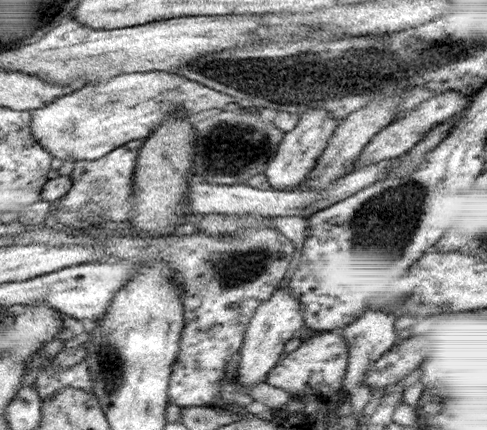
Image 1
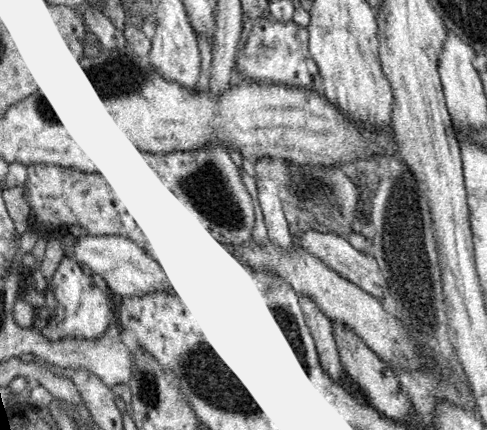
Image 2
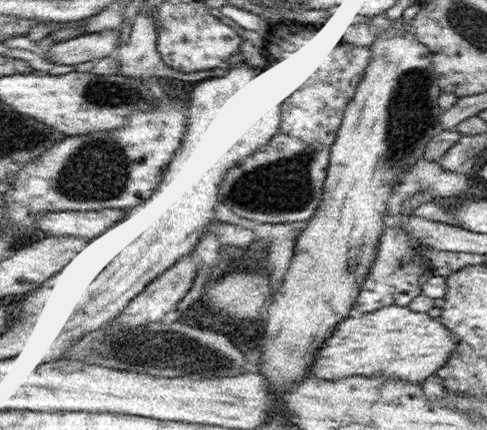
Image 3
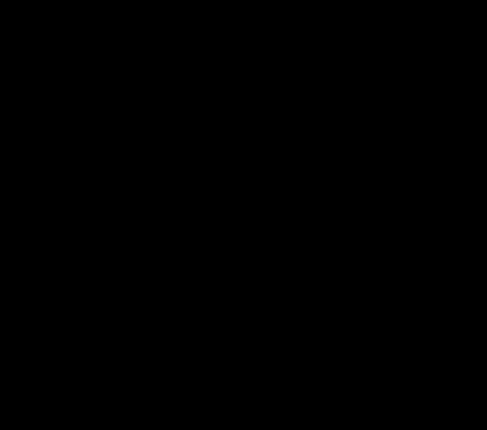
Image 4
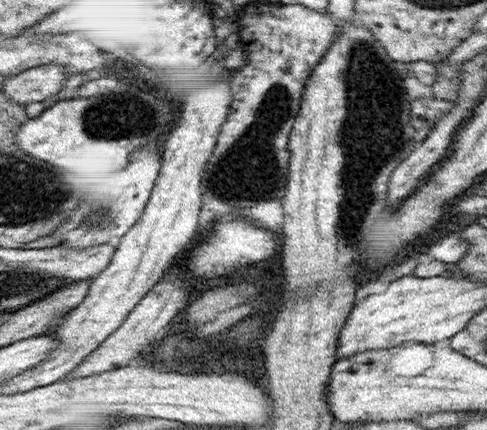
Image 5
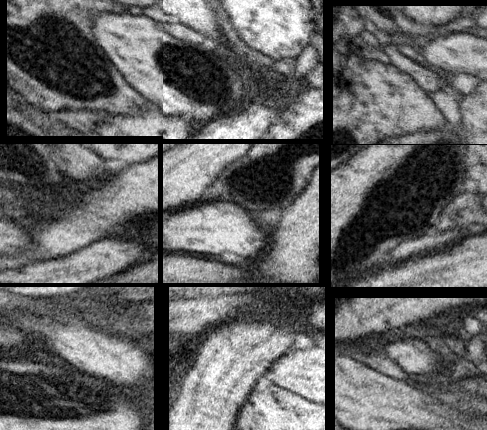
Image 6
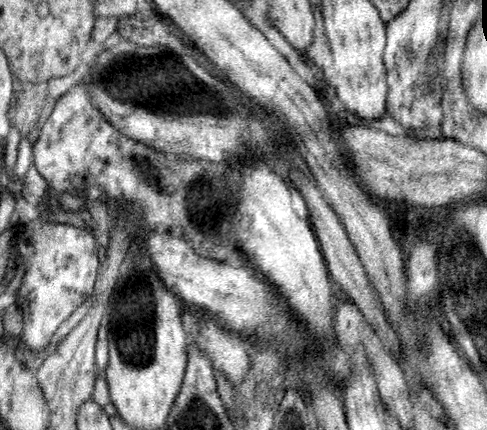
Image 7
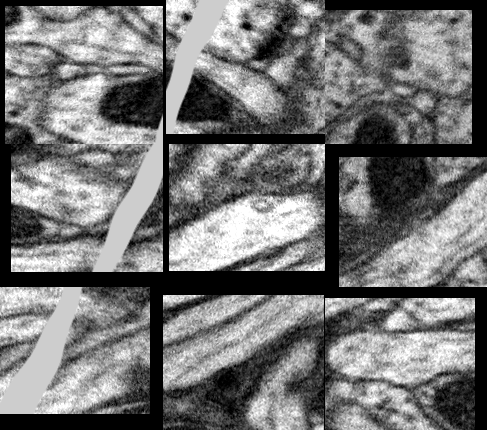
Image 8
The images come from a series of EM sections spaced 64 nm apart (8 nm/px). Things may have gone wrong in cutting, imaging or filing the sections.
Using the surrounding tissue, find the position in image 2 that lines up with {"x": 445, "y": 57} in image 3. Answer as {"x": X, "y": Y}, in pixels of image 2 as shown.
{"x": 20, "y": 84}

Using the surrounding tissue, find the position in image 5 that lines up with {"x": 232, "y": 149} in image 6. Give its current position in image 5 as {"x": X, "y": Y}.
{"x": 200, "y": 158}

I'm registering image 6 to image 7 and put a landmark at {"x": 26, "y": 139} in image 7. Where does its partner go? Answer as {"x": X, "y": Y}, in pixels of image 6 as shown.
{"x": 415, "y": 70}

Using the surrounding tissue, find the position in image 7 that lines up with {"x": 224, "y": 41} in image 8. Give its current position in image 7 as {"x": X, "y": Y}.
{"x": 81, "y": 263}

